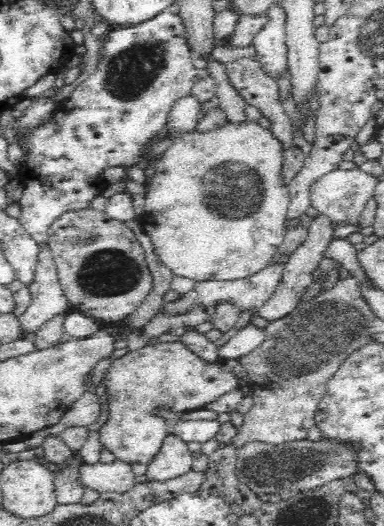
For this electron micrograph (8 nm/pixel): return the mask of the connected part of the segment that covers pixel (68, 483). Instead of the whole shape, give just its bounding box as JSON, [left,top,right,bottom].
[49,450,86,505]

